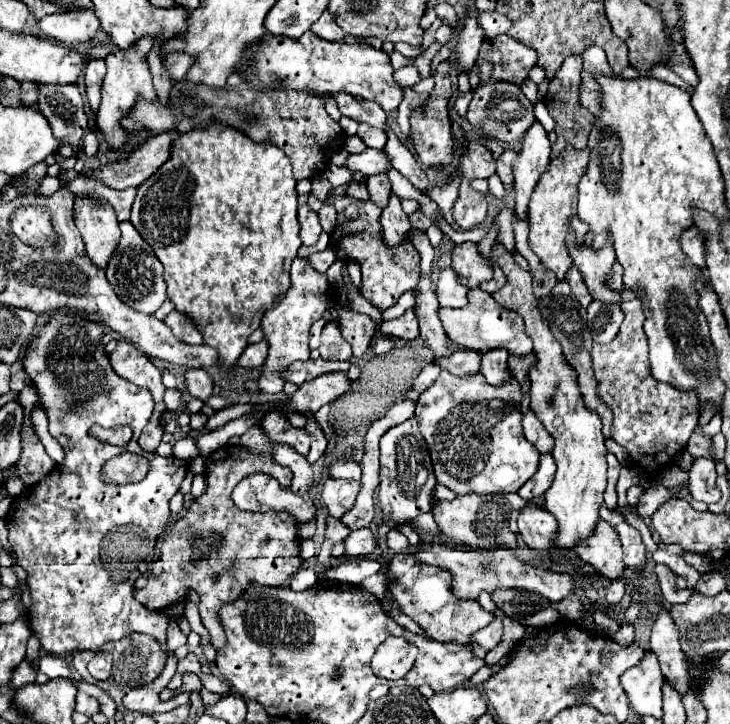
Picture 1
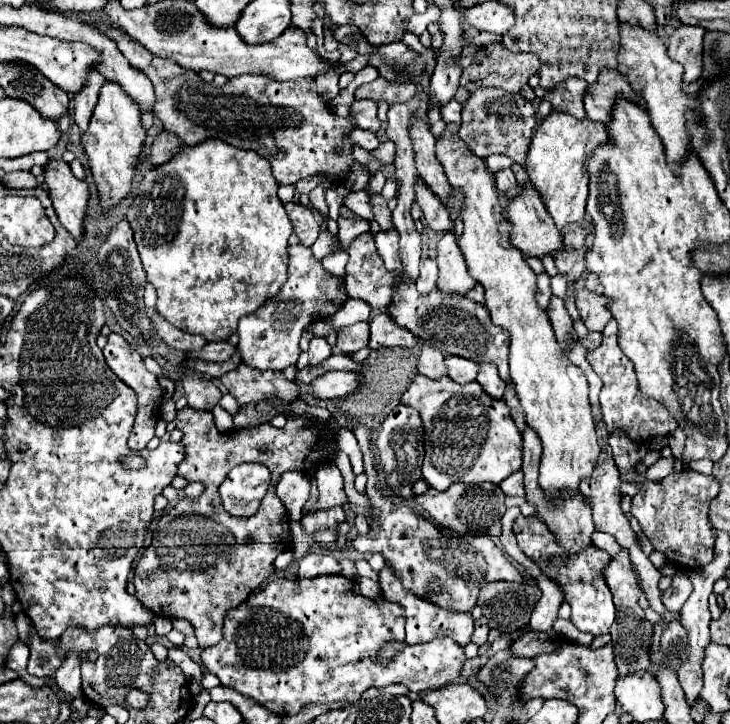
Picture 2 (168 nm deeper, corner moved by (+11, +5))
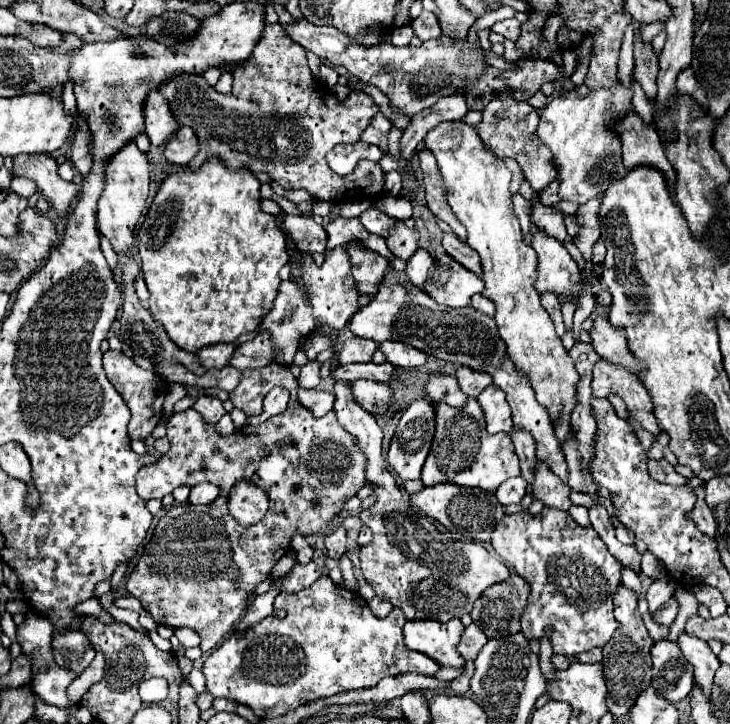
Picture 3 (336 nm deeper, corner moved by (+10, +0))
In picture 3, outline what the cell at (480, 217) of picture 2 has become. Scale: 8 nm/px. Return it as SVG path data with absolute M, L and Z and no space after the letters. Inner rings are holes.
M464 122L438 124L426 134L424 146L436 156L446 184L448 204L468 230L466 244L480 254L484 280L482 296L496 304L494 320L506 344L506 356L530 380L536 400L550 412L554 434L560 444L566 444L572 436L570 414L578 402L578 372L556 336L554 324L534 288L538 256L534 248L524 242L520 224L512 214L510 172L504 162L482 144L476 128Z

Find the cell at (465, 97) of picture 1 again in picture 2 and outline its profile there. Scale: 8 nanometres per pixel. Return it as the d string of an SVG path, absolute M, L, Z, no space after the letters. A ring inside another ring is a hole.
M452 99L445 107L441 108L441 114L444 121L449 124L459 125L462 121L462 105L458 103L455 99Z

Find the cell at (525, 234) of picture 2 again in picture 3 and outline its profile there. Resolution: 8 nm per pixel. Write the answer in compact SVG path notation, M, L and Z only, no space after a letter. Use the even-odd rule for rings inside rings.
M536 228L532 234L532 248L538 252L538 280L536 290L554 292L562 296L562 302L568 300L576 290L580 278L580 268L564 248L560 240L548 236L544 230Z

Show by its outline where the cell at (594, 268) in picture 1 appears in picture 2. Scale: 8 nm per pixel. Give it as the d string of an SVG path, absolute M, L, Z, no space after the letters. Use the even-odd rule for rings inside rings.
M579 289L575 295L575 305L581 313L581 321L589 331L603 331L611 319L609 301L603 295L595 295L587 289Z

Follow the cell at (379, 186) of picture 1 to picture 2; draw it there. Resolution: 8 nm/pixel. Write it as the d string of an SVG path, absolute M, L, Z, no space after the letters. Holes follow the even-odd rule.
M371 195L371 197L373 197L373 215L375 215L375 221L381 225L381 231L393 229L391 209L387 207L387 201L383 199L383 195Z

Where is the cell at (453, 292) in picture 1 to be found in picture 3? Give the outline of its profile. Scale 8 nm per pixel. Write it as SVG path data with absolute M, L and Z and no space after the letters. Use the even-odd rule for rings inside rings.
M418 248L418 252L414 252L414 256L406 262L406 276L416 288L424 290L424 284L428 280L428 272L432 266L434 266L434 258L428 254L428 250Z

